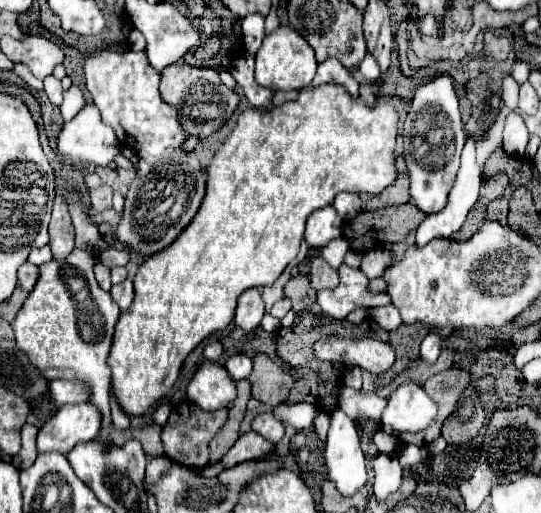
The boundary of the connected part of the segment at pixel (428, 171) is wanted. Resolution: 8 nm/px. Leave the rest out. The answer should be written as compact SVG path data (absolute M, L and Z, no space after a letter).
M449 76L431 80L415 92L415 98L409 106L411 110L407 114L407 130L403 130L403 148L411 178L411 198L419 210L425 214L435 214L447 206L449 190L453 188L455 174L459 170L459 156L465 144L465 130L453 90L453 80Z

